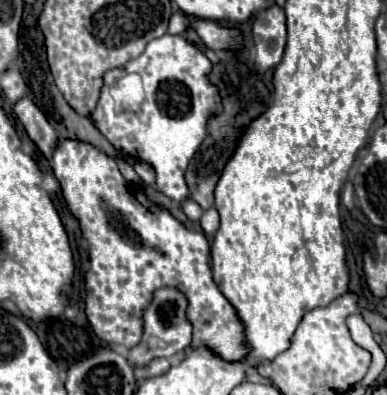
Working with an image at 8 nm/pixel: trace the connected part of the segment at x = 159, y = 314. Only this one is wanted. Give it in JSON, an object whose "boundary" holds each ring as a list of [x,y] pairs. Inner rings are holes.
{"boundary":[[[163,287],[163,289],[155,291],[153,301],[143,315],[143,321],[145,321],[143,339],[141,339],[139,345],[129,349],[129,361],[135,367],[145,367],[155,357],[177,359],[191,345],[191,325],[185,319],[185,309],[187,309],[187,299],[181,291],[169,289],[169,287]]]}

